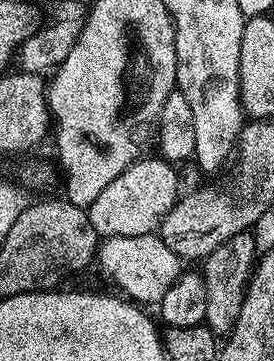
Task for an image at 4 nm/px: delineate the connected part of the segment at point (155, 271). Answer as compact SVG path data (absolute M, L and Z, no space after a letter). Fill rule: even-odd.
M159 233L142 236L114 236L101 241L94 259L95 265L117 286L121 295L137 304L159 304L162 296L182 273L182 259L173 250L166 248Z

